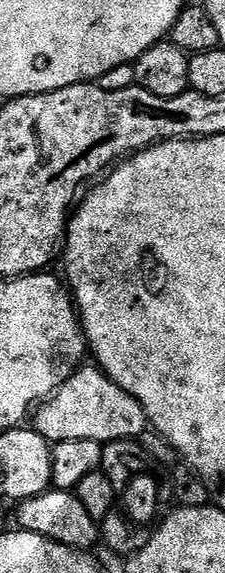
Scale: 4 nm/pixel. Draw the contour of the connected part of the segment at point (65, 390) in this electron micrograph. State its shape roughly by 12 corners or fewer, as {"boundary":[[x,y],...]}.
{"boundary":[[83,365],[33,412],[51,445],[141,436],[140,401]]}

